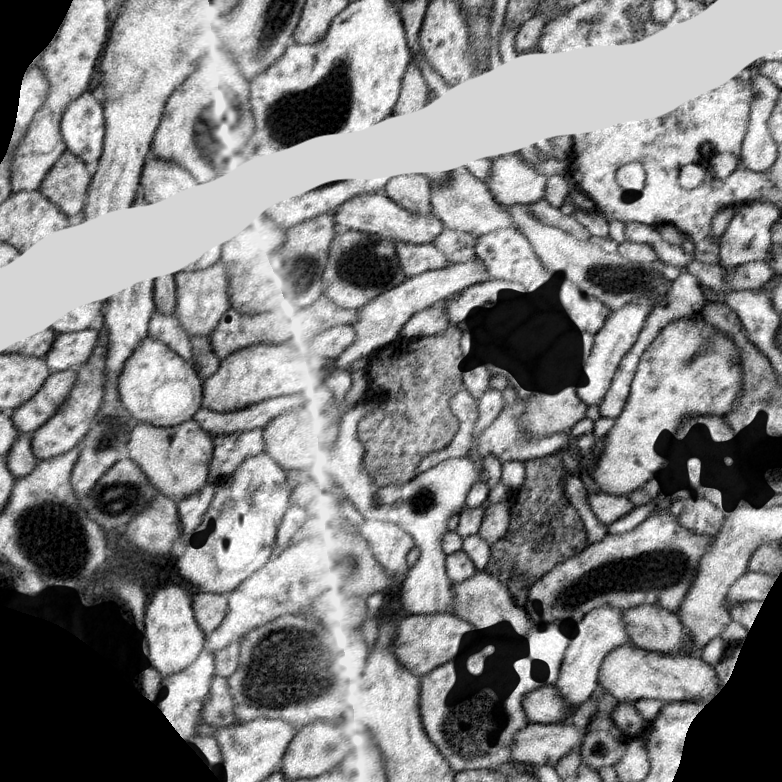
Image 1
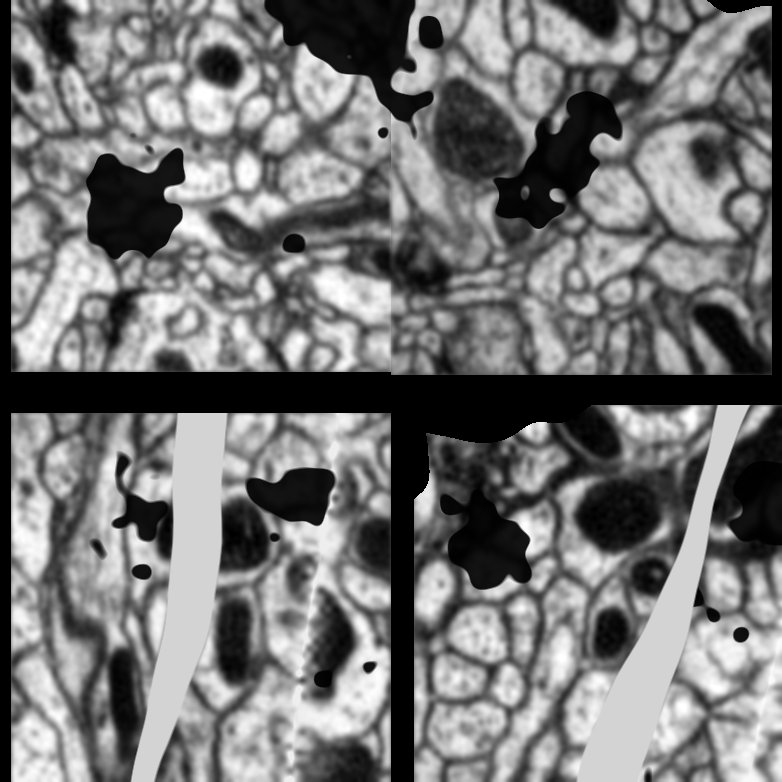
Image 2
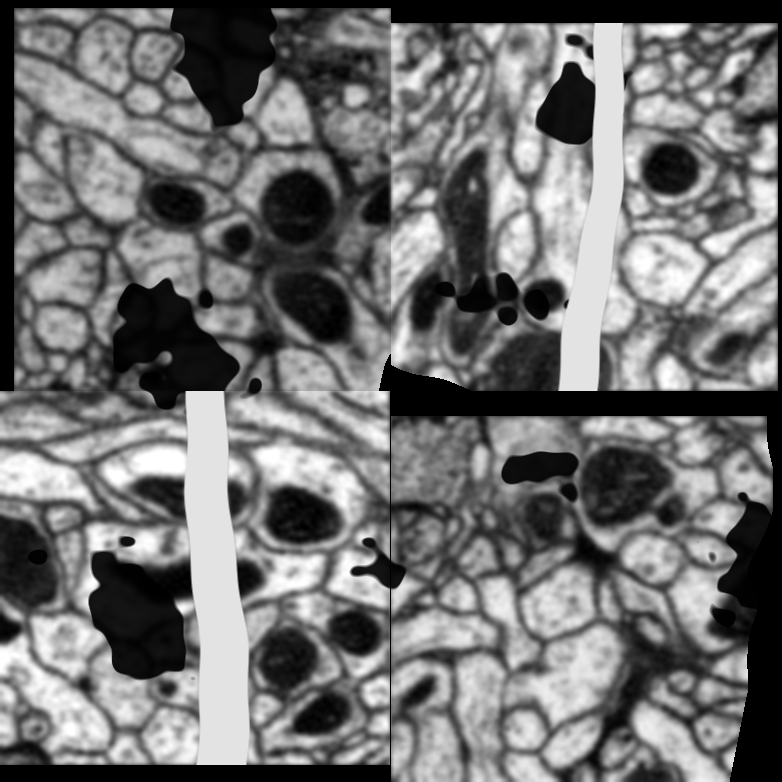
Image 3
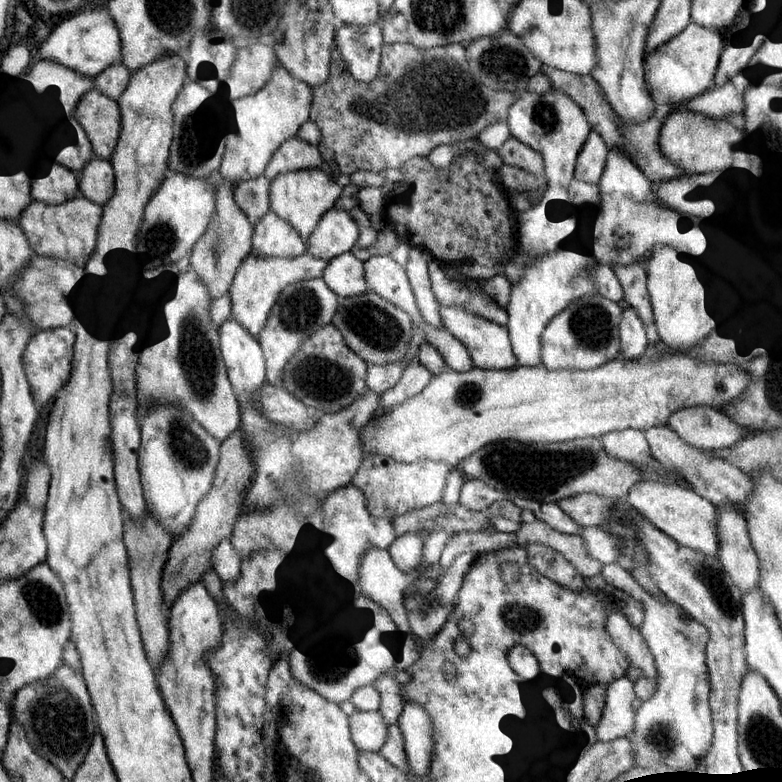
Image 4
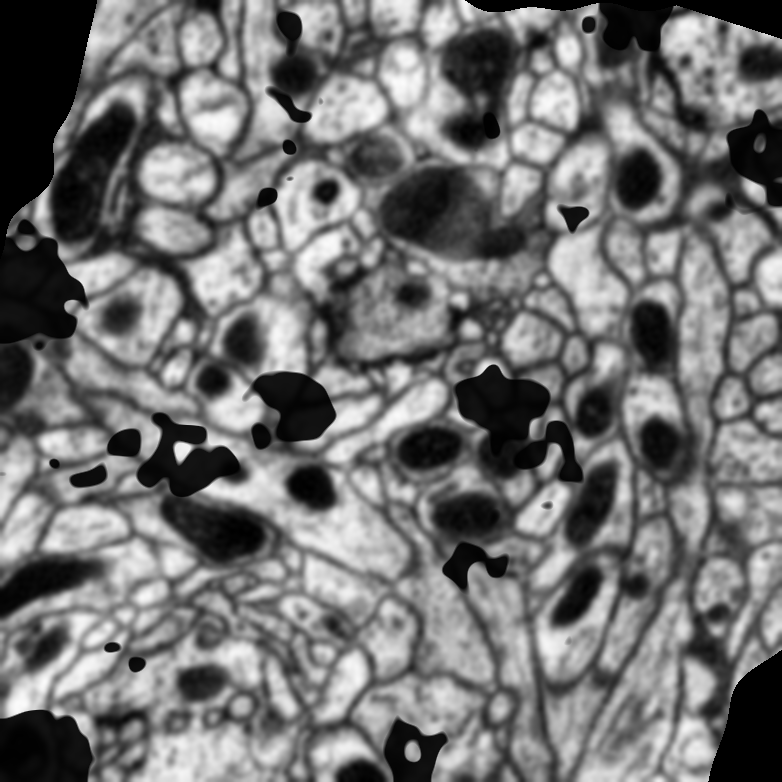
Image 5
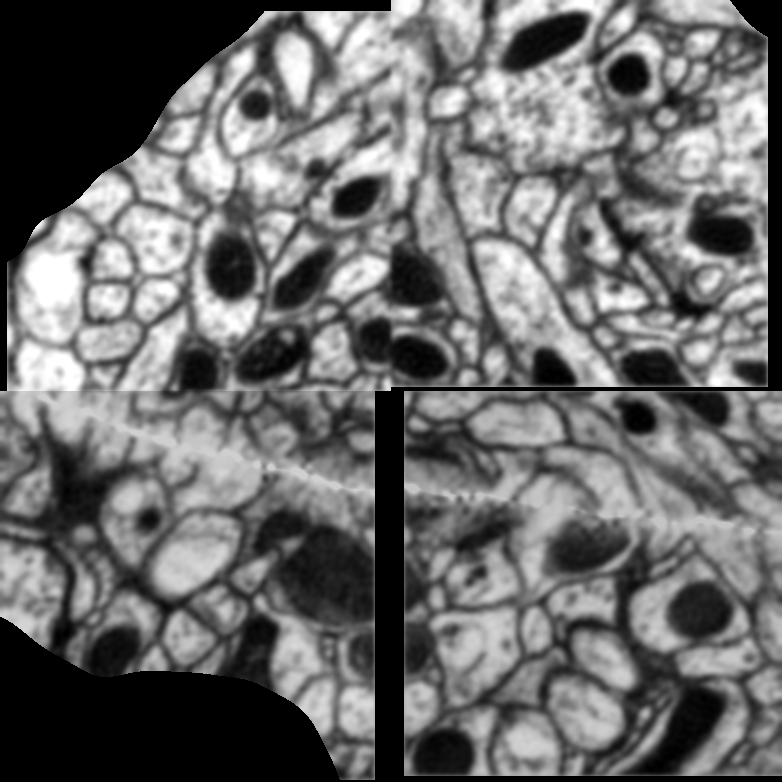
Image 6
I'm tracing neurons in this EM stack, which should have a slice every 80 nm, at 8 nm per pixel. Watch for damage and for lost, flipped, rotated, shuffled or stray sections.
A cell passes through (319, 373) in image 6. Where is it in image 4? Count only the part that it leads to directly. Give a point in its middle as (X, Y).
(255, 284)

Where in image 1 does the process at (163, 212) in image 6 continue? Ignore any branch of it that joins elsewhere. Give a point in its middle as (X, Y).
(27, 220)

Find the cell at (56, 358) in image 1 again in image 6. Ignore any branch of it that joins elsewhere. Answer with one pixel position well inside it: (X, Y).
(157, 295)

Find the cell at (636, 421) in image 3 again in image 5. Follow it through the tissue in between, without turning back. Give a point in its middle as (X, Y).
(516, 101)

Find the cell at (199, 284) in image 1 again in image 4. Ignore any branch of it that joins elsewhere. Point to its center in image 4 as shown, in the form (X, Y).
(215, 256)

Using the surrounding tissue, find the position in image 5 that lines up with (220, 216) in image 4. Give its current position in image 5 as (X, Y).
(599, 391)

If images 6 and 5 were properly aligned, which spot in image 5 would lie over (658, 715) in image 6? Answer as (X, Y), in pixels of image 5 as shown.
(118, 204)

